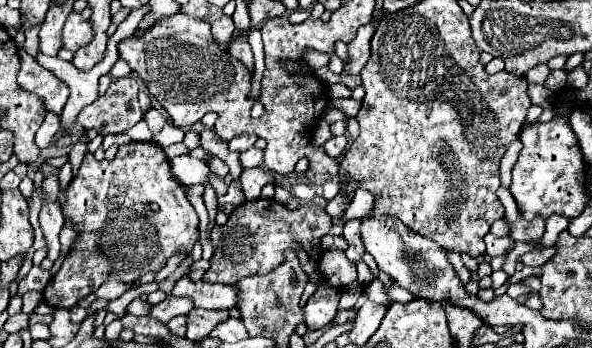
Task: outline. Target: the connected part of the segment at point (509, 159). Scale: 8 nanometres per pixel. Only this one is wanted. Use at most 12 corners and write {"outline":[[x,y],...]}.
{"outline":[[521,139],[511,143],[501,161],[501,185],[509,187],[511,169],[519,153]]}

